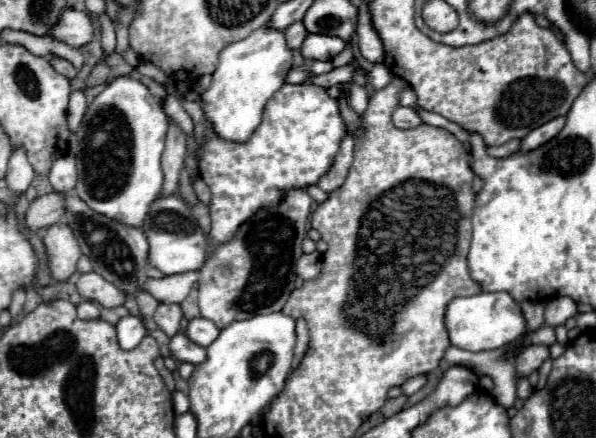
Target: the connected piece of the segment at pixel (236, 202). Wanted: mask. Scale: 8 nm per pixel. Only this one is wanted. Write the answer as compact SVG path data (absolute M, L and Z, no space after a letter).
M284 84L266 104L264 118L260 126L254 130L252 138L246 144L234 144L218 138L212 128L206 124L208 132L204 138L204 148L198 160L200 176L208 184L212 192L212 200L208 204L210 216L212 216L212 230L210 230L210 242L222 244L234 238L236 230L262 206L274 206L282 200L282 196L292 188L306 188L310 184L316 184L322 174L328 172L328 168L334 162L334 156L340 148L340 142L344 138L344 120L340 118L338 100L332 100L324 88L320 86L302 86L302 84Z

